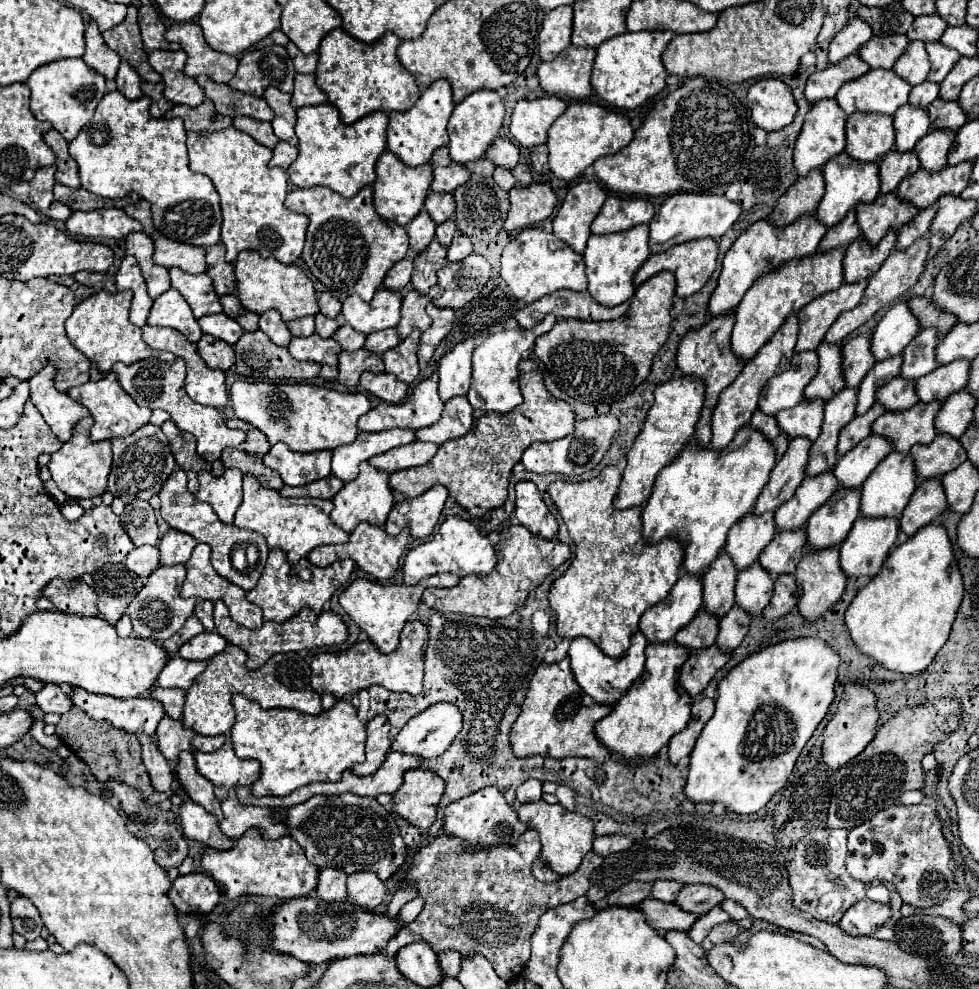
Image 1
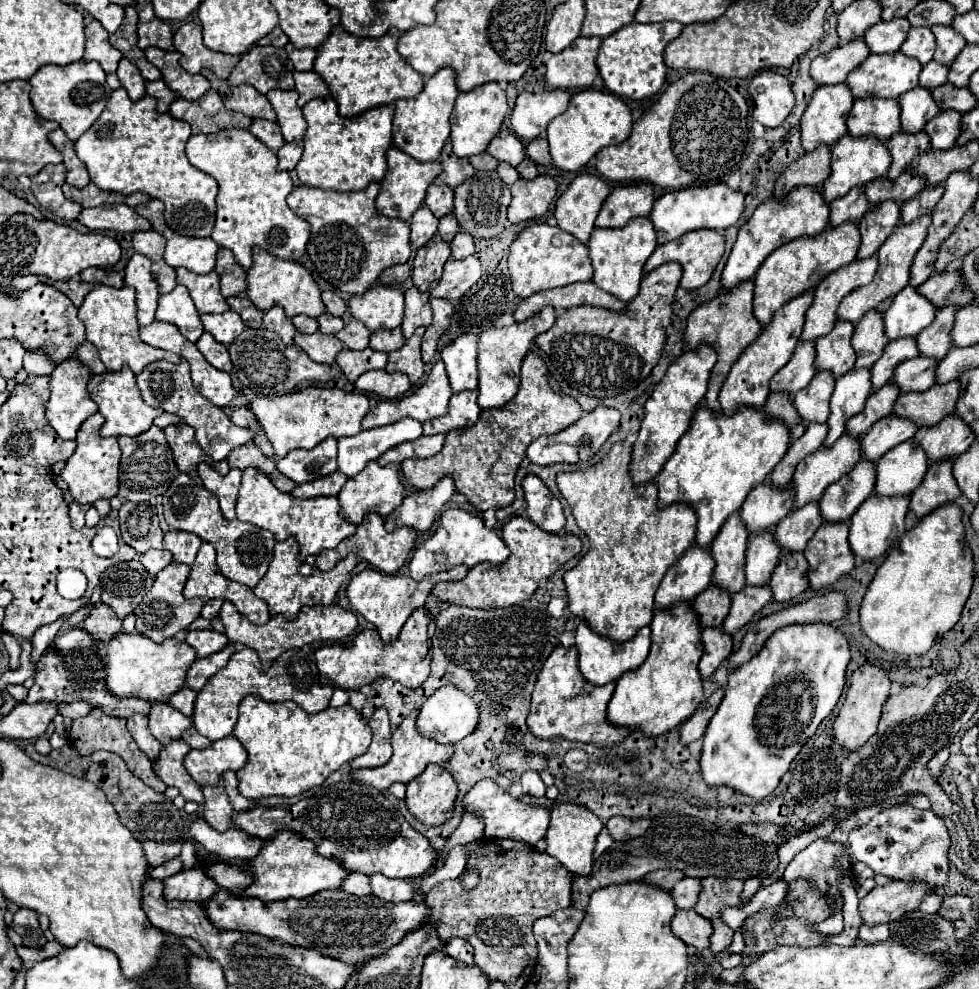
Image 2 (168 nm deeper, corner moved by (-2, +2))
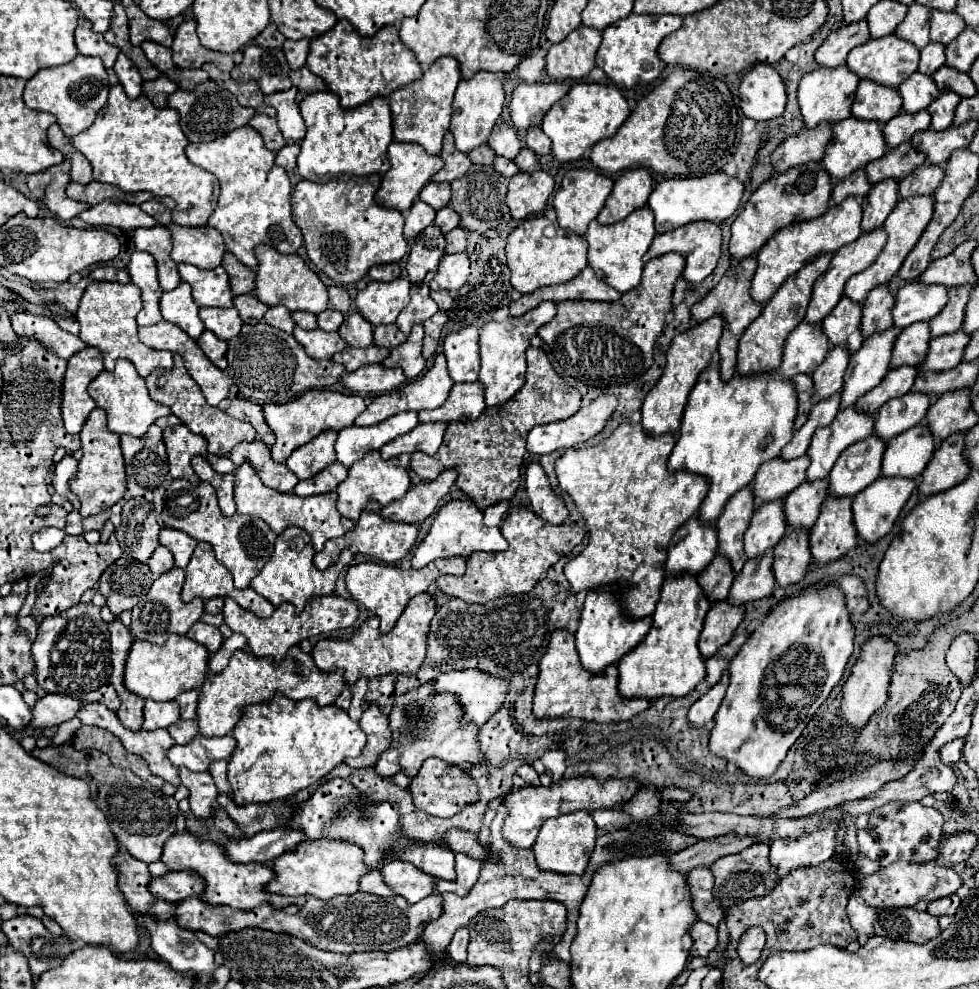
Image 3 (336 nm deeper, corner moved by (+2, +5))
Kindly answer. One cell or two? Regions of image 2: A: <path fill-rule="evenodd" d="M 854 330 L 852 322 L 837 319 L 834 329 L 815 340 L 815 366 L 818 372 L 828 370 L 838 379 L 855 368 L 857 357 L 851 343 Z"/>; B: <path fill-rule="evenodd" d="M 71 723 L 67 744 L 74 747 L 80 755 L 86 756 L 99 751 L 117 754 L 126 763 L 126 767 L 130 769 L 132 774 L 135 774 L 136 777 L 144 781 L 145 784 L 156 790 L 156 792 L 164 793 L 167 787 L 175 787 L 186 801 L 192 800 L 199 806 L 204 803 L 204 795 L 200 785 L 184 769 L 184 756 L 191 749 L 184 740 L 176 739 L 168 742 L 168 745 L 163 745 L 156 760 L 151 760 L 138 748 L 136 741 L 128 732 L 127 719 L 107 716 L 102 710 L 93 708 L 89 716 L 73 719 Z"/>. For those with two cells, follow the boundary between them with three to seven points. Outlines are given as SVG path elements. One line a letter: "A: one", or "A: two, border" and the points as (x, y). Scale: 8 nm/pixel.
A: one
B: two, border (153, 760), (153, 771), (166, 787)

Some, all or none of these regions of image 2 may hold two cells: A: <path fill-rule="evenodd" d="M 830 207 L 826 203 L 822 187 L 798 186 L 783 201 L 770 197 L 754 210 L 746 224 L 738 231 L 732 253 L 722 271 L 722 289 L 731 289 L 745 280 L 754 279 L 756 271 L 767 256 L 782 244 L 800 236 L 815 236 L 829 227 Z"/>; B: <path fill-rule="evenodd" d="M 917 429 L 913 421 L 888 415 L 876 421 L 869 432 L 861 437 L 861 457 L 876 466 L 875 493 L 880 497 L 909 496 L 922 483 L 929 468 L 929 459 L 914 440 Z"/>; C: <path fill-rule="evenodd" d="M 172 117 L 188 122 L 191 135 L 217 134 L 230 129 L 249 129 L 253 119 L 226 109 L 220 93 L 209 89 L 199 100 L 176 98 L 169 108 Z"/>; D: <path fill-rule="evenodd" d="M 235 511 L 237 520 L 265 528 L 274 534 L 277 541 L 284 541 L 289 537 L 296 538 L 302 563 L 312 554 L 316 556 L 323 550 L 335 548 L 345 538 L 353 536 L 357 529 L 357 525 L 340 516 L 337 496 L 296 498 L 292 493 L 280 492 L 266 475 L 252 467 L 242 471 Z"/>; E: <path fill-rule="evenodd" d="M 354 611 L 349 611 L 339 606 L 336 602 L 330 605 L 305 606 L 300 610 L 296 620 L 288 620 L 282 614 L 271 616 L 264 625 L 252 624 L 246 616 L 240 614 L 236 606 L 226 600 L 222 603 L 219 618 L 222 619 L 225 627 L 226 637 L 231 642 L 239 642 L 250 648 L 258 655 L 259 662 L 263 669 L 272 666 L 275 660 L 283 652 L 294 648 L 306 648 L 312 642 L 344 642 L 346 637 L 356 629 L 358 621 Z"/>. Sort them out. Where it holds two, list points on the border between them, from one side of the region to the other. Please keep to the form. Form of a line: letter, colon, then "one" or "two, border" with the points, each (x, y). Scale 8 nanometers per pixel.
A: one
B: two, border (912, 437), (889, 449), (874, 463)
C: one
D: one
E: one

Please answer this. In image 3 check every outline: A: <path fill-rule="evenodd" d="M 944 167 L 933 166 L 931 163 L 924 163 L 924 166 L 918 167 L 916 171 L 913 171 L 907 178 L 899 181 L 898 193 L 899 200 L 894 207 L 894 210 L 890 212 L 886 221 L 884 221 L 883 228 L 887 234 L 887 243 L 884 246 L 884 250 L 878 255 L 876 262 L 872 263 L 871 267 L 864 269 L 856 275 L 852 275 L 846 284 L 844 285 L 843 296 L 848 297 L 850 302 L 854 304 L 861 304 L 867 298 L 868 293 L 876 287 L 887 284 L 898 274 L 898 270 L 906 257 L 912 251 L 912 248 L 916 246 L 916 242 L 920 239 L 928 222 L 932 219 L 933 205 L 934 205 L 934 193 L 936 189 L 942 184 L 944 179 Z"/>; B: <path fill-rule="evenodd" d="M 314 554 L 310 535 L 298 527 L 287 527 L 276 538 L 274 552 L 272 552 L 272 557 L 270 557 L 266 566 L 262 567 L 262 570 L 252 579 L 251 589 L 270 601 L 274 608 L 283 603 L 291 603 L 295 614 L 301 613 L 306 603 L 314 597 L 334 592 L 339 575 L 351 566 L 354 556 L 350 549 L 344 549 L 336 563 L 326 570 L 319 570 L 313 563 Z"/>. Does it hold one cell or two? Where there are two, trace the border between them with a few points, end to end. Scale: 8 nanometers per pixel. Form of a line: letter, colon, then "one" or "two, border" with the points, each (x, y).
A: two, border (932, 196), (930, 194), (922, 194), (917, 197), (899, 198)
B: one

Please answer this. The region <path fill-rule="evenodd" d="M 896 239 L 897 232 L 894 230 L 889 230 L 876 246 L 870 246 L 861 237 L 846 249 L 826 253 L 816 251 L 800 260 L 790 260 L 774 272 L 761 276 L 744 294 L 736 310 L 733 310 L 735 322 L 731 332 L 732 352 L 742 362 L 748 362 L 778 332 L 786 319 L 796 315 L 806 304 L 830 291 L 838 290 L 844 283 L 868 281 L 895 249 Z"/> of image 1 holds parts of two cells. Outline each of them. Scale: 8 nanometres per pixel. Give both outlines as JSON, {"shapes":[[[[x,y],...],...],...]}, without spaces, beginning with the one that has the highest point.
{"shapes":[[[[889,230],[876,246],[870,246],[863,237],[845,249],[843,278],[846,284],[868,281],[895,249],[897,232]]],[[[845,249],[830,250],[830,252],[817,252],[800,260],[790,260],[780,268],[764,274],[744,294],[736,310],[731,332],[731,350],[742,362],[748,362],[756,356],[758,350],[778,332],[782,324],[790,317],[796,315],[814,299],[838,290],[844,284],[843,258]]]]}

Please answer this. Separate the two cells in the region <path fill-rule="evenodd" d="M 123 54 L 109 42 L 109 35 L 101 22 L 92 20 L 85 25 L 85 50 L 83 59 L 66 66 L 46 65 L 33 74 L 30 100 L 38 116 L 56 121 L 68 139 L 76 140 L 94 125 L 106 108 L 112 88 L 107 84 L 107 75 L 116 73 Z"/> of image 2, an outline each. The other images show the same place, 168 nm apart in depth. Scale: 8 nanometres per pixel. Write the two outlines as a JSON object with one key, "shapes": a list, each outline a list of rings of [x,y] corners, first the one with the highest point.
{"shapes":[[[[92,20],[85,25],[85,50],[83,60],[100,63],[105,74],[116,73],[123,54],[109,42],[109,35],[101,22]]],[[[76,60],[66,66],[46,65],[33,74],[30,100],[38,116],[56,121],[68,139],[76,140],[94,125],[106,108],[112,88],[107,84],[107,74],[95,61]]]]}

